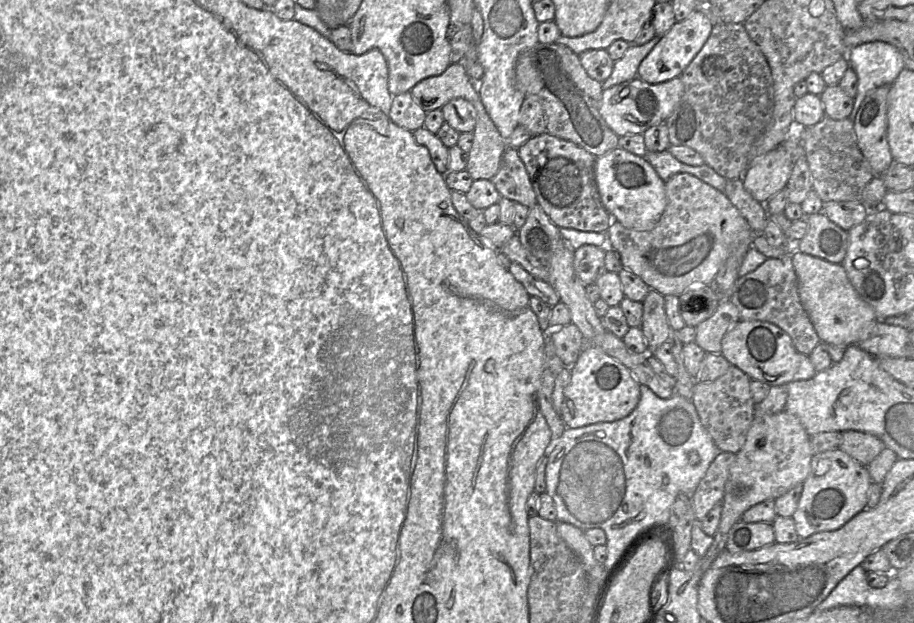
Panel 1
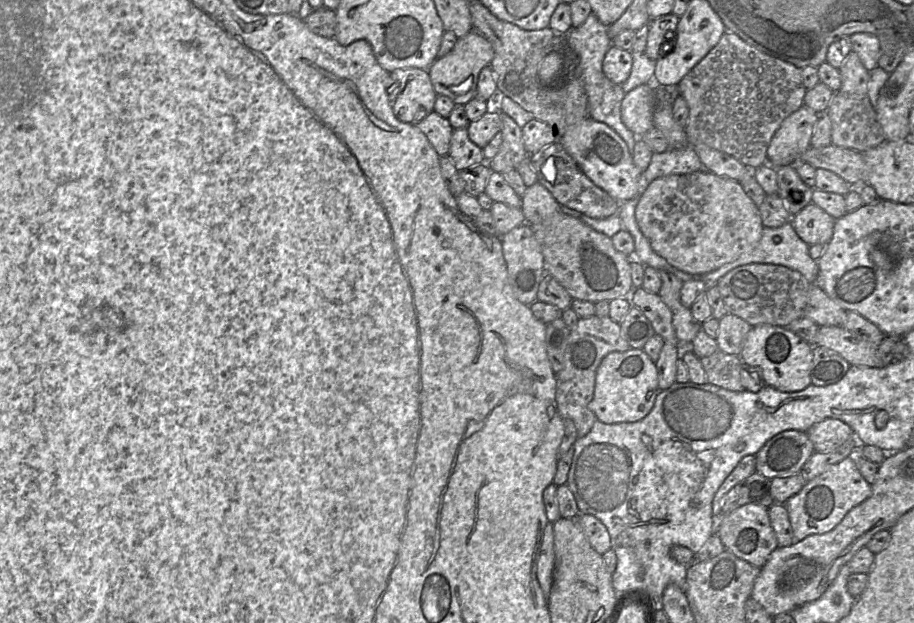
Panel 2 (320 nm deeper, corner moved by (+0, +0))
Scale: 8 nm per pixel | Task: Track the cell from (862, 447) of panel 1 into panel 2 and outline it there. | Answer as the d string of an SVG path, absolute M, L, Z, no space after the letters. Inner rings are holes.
M827 418L812 425L806 432L815 452L834 451L849 439L854 438L854 431L845 422Z

